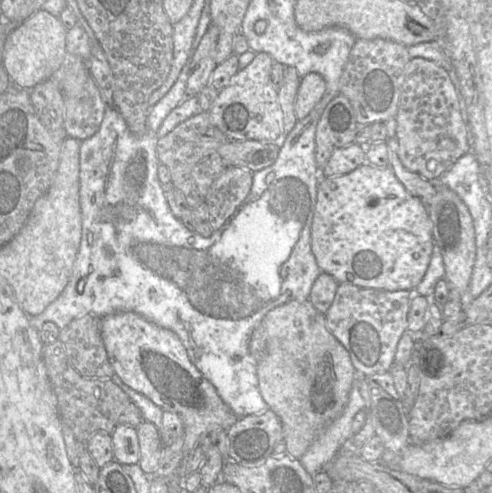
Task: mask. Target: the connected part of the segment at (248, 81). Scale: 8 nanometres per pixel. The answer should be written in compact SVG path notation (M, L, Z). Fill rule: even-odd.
M257 53L249 65L239 69L230 82L218 91L208 112L228 140L280 142L282 139L283 113L278 102L278 89L271 80L273 62L270 54Z

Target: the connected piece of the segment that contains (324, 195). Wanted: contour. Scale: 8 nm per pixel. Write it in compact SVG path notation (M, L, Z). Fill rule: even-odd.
M365 162L348 174L327 177L318 184L317 200L311 226L311 250L321 271L332 275L338 283L348 283L363 288L388 291L414 290L427 271L433 248L433 225L425 205L406 190L388 165L376 166Z

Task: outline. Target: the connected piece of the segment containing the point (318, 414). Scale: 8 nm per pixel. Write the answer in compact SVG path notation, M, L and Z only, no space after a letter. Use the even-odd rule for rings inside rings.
M289 301L263 318L267 355L257 365L259 390L281 420L286 455L299 459L316 437L343 412L355 380L345 347L329 331L326 318L309 301Z

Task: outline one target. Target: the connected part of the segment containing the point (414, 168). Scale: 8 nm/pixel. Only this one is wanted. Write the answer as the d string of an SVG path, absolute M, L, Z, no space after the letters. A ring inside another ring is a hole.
M411 58L405 67L396 115L396 139L398 156L404 167L429 181L438 181L461 156L470 151L469 133L460 110L458 92L446 69L431 60Z

